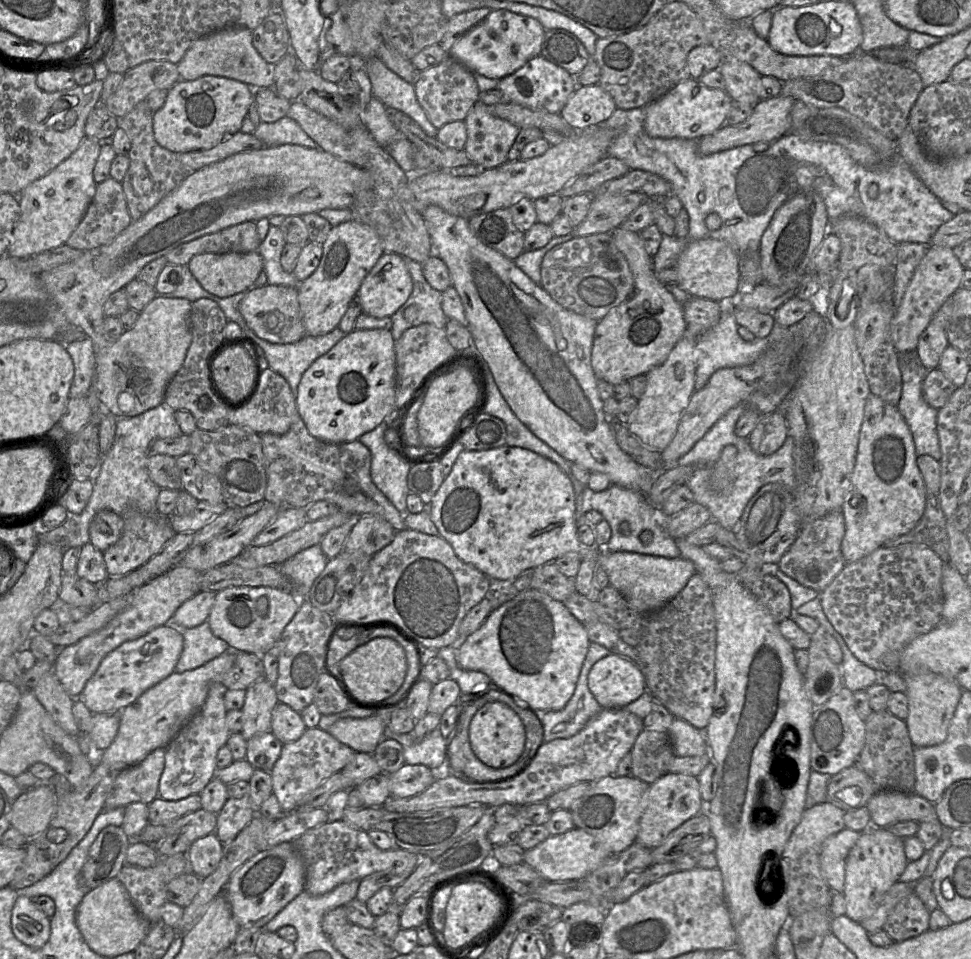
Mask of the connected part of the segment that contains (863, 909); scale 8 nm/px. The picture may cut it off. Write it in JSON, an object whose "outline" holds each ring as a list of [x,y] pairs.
{"outline":[[[871,826],[862,832],[846,859],[843,890],[845,915],[856,923],[872,915],[884,895],[899,882],[907,863],[903,838],[894,835],[888,828]]]}

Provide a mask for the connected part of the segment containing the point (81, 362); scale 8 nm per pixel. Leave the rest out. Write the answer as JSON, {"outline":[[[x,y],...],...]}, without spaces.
{"outline":[[[89,337],[63,344],[71,356],[74,375],[69,390],[69,398],[85,397],[94,384],[95,355]]]}

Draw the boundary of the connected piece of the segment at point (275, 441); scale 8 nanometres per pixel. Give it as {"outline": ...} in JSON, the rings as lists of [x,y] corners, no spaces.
{"outline":[[[299,413],[285,434],[259,435],[265,457],[267,486],[264,499],[267,503],[306,509],[319,500],[327,500],[355,517],[376,515],[388,521],[395,531],[406,529],[404,515],[372,481],[371,453],[358,440],[345,443],[318,440],[308,432]]]}

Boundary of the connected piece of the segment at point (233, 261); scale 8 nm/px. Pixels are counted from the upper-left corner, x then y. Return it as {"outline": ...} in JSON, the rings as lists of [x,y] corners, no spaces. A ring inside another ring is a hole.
{"outline":[[[258,251],[247,253],[200,253],[191,258],[187,267],[207,292],[226,298],[253,289],[263,271]]]}

